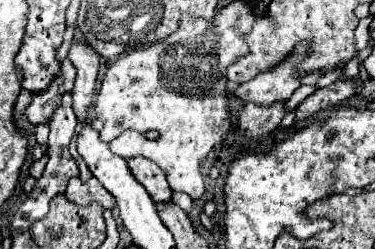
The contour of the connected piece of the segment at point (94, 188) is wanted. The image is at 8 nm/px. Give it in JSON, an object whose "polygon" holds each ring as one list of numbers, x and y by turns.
{"polygon":[[71,178,69,186,65,190,65,196,79,206,87,206,93,200,99,202,103,208,113,208,115,206,115,198,99,184,97,178,91,178,89,182,83,182,81,178]]}

